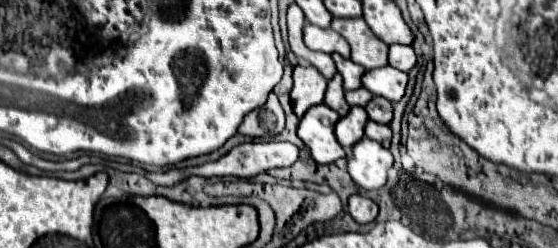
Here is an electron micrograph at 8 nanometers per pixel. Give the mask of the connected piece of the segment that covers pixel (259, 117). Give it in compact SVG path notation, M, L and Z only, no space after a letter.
M274 93L268 95L268 101L262 107L250 111L238 129L238 133L246 137L264 137L264 139L272 139L282 131L284 131L284 109Z

